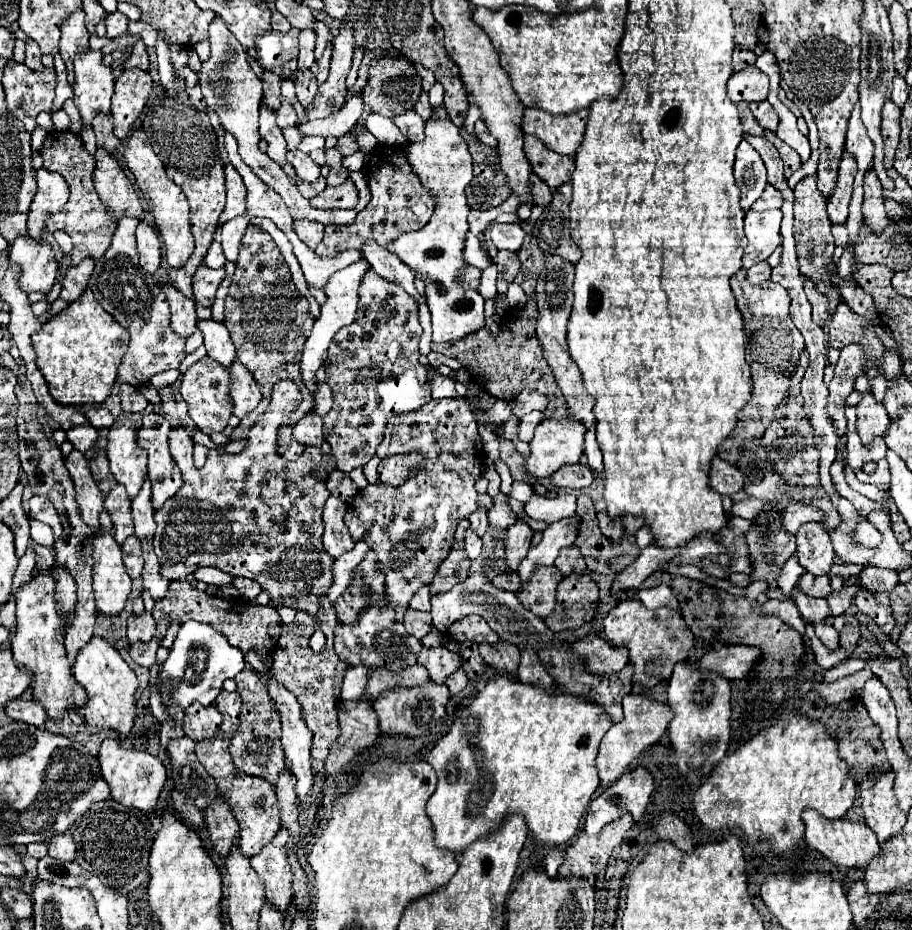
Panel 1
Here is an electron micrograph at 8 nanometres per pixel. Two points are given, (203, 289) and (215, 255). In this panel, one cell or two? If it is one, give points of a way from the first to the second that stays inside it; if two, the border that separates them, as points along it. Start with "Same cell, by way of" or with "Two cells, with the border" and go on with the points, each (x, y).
Two cells, with the border (204, 263), (206, 264), (206, 266), (208, 266), (208, 268), (218, 269), (224, 267)

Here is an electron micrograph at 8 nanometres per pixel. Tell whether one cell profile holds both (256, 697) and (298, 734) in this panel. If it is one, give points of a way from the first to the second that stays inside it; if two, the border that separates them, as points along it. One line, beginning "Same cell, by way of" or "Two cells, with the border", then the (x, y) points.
Two cells, with the border (268, 676), (267, 693), (275, 702), (275, 707), (277, 707), (279, 712), (281, 743), (286, 755), (286, 766)

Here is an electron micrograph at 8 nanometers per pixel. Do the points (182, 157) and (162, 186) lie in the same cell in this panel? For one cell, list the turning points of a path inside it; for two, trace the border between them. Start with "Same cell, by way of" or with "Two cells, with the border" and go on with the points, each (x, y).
Two cells, with the border (148, 138), (152, 143), (154, 152), (164, 163), (170, 180), (173, 180), (186, 195), (189, 202), (190, 215)

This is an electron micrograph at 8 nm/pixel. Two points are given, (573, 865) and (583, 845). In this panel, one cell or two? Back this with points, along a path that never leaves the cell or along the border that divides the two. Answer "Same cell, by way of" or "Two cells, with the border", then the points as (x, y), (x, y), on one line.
Same cell, by way of (580, 855)

